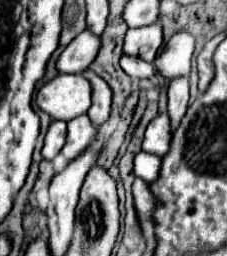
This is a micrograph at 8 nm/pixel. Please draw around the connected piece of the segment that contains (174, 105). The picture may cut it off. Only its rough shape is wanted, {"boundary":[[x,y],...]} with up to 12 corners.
{"boundary":[[189,77],[169,83],[169,115],[179,127],[189,101]]}

